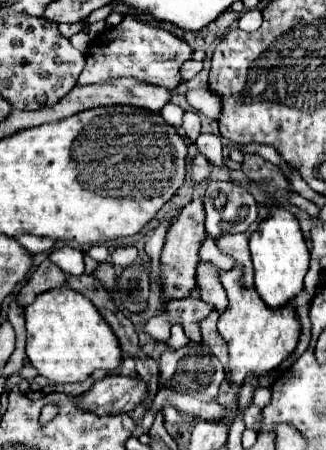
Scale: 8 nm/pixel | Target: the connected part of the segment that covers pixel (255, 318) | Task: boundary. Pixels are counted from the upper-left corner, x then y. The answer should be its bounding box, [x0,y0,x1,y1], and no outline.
[217,267,301,385]

